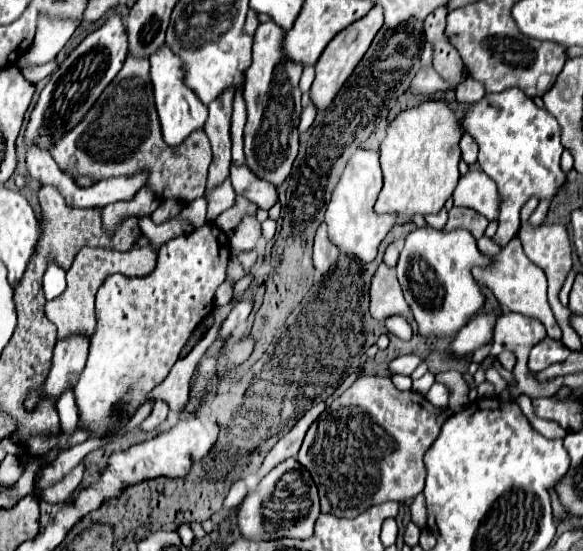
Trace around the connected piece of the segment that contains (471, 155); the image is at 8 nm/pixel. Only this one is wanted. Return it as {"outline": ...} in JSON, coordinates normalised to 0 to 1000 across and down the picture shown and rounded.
{"outline":[[[794,241],[794,249],[791,249],[791,256],[787,256],[787,267],[791,267],[791,274],[794,274],[794,289],[798,289],[798,296],[815,296],[818,292],[818,260],[815,260],[815,252],[804,245],[804,241]]]}

